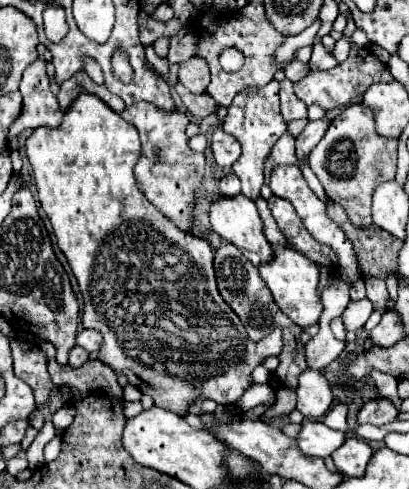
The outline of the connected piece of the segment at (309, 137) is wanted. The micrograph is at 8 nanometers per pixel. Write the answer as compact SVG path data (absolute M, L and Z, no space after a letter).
M323 117L319 121L309 121L305 131L297 137L297 157L299 157L299 163L303 163L303 159L309 155L309 151L321 141L321 137L325 135L327 127L331 123L331 117Z

